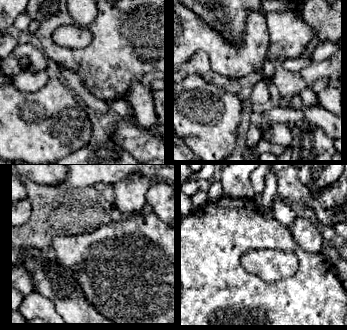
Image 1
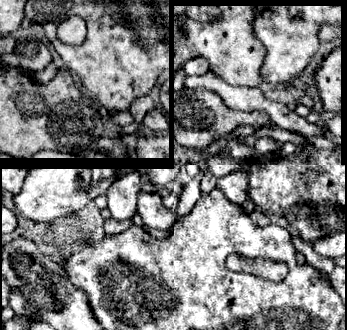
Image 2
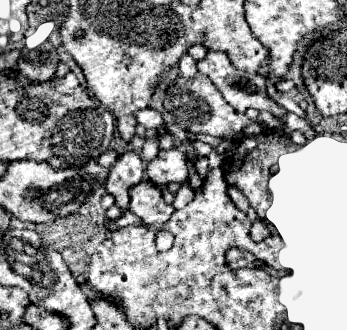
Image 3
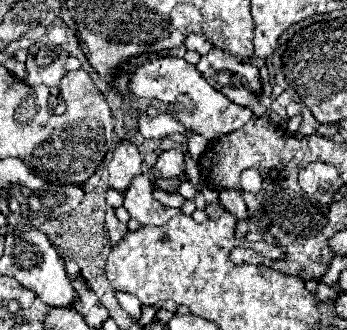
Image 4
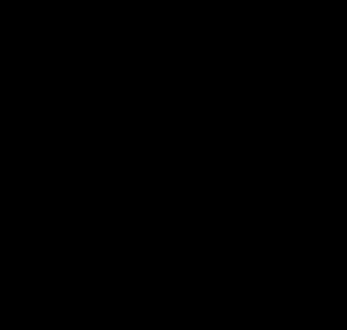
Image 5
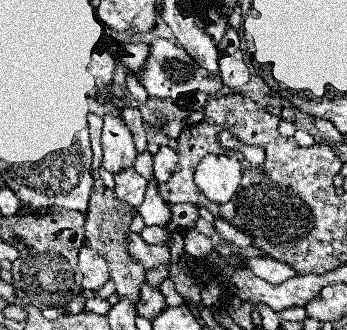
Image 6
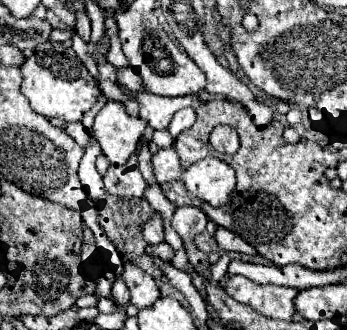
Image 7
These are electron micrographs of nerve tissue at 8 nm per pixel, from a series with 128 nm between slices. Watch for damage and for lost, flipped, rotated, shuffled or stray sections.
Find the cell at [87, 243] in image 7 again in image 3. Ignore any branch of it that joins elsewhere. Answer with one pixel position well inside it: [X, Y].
[111, 326]

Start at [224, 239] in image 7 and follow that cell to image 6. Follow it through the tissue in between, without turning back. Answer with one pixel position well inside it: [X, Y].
[229, 232]

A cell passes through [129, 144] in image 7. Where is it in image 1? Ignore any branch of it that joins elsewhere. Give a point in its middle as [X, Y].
[129, 196]

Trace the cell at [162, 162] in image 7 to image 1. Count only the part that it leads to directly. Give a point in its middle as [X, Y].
[144, 145]

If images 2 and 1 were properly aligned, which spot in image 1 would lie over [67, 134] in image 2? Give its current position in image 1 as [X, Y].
[62, 139]

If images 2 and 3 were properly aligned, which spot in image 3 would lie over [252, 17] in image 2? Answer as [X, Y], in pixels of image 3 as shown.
[258, 12]

